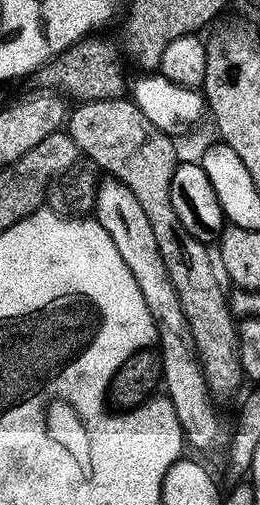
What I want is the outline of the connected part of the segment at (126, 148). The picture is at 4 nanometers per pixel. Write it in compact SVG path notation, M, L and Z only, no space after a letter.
M128 98L114 100L89 100L77 103L66 120L66 131L85 157L89 156L98 167L113 180L121 180L130 194L138 198L138 206L150 221L154 230L154 242L158 242L158 254L166 262L169 282L182 302L186 322L190 322L190 334L194 334L196 354L213 397L232 396L242 381L240 356L236 353L237 325L232 324L234 313L226 299L226 292L216 281L218 268L214 256L208 253L209 245L194 238L186 226L182 226L174 206L170 203L170 178L178 163L173 137L158 130Z

